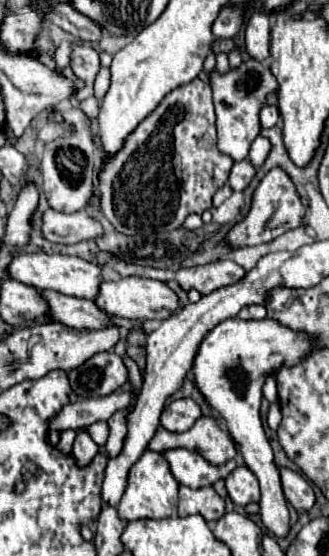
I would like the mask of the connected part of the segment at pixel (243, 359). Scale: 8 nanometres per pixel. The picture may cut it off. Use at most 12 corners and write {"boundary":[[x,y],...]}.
{"boundary":[[230,318],[192,376],[262,490],[262,524],[290,532],[262,384],[312,350],[274,320]]}

